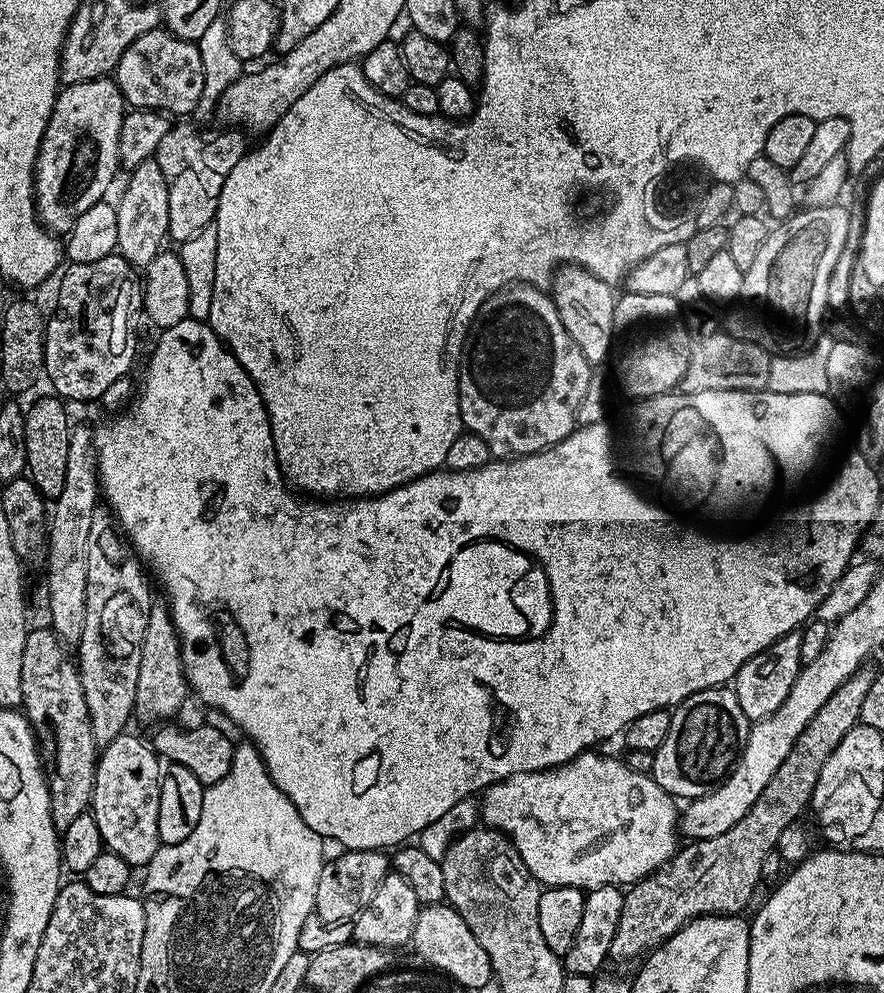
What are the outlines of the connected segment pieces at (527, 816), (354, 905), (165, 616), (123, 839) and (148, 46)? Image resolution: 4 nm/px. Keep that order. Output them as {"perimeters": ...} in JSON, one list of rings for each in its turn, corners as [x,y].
{"perimeters":[[[[596,750],[583,752],[560,768],[547,768],[541,772],[514,774],[508,780],[490,785],[483,793],[482,799],[484,801],[480,804],[480,816],[484,820],[481,821],[487,827],[495,828],[497,832],[503,832],[510,837],[512,845],[518,850],[518,854],[522,858],[522,862],[526,862],[530,874],[534,874],[534,878],[539,880],[541,885],[549,888],[576,887],[581,890],[591,890],[607,884],[631,886],[637,880],[646,878],[654,870],[661,868],[678,851],[678,843],[676,844],[676,840],[678,841],[678,804],[673,796],[666,790],[662,790],[662,786],[658,786],[658,782],[653,780],[651,776],[634,774],[634,770],[630,770],[630,766],[626,766],[623,759],[616,757],[615,760],[612,756],[599,756],[598,753],[599,751]]],[[[349,848],[339,853],[341,856],[325,859],[322,874],[318,874],[318,894],[314,894],[314,913],[322,923],[336,924],[353,921],[367,906],[370,898],[378,894],[382,878],[390,871],[390,856],[387,851],[374,848]]],[[[153,603],[146,622],[146,638],[142,638],[142,662],[138,669],[138,691],[135,692],[135,719],[171,721],[182,702],[190,697],[188,680],[184,677],[184,663],[180,653],[180,639],[172,616],[163,603]]],[[[125,734],[114,738],[106,747],[99,749],[96,761],[96,777],[94,790],[90,793],[90,811],[94,822],[98,822],[98,830],[102,830],[102,838],[107,851],[118,854],[118,858],[126,858],[133,866],[147,866],[154,854],[162,846],[158,834],[158,810],[160,779],[162,764],[156,752],[136,736]]],[[[163,26],[150,30],[126,46],[114,79],[129,109],[149,108],[172,118],[195,113],[204,85],[199,43],[178,38]]]]}

